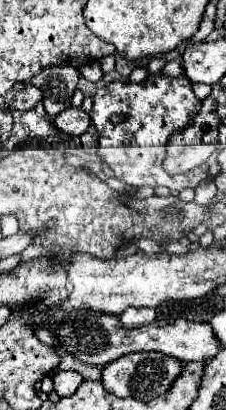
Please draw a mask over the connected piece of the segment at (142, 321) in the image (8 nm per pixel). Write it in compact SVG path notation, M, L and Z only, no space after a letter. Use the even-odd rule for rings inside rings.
M130 307L128 311L124 311L120 315L120 323L122 327L126 329L136 329L136 327L142 327L142 325L148 325L154 321L154 311L152 309L144 309L144 311L136 311L134 307Z

